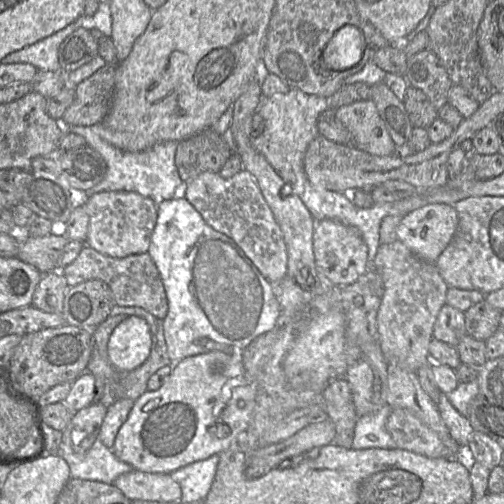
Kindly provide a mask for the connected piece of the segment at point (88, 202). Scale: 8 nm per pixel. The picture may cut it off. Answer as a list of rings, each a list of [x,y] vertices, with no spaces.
[[[102,191],[89,198],[78,199],[89,216],[86,245],[114,258],[148,251],[158,216],[158,204],[149,197],[130,191]]]

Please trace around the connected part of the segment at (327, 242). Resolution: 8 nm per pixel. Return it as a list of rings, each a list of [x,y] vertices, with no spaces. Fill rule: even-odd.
[[[330,219],[316,222],[313,251],[318,279],[319,275],[322,275],[333,286],[351,284],[367,272],[368,248],[361,234],[354,227]]]

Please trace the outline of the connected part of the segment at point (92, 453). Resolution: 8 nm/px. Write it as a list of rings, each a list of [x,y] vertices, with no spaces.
[[[99,437],[84,454],[66,453],[59,448],[56,455],[68,463],[71,479],[113,484],[120,475],[134,470],[131,465],[118,459],[112,449],[106,447]]]

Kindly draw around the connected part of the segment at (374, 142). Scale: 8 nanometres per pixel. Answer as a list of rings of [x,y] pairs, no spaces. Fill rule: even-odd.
[[[372,99],[356,101],[335,111],[337,118],[350,131],[353,146],[376,156],[395,153],[396,144]]]

